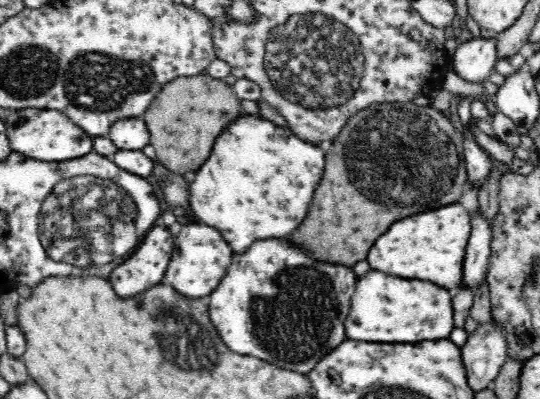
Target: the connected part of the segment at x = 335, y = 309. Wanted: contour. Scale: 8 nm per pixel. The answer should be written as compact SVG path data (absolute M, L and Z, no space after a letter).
M282 239L256 241L246 253L234 255L222 283L209 295L210 319L222 341L240 355L260 357L276 367L308 373L316 363L346 339L344 321L350 313L350 297L356 287L356 273L350 267L312 259L305 251Z

